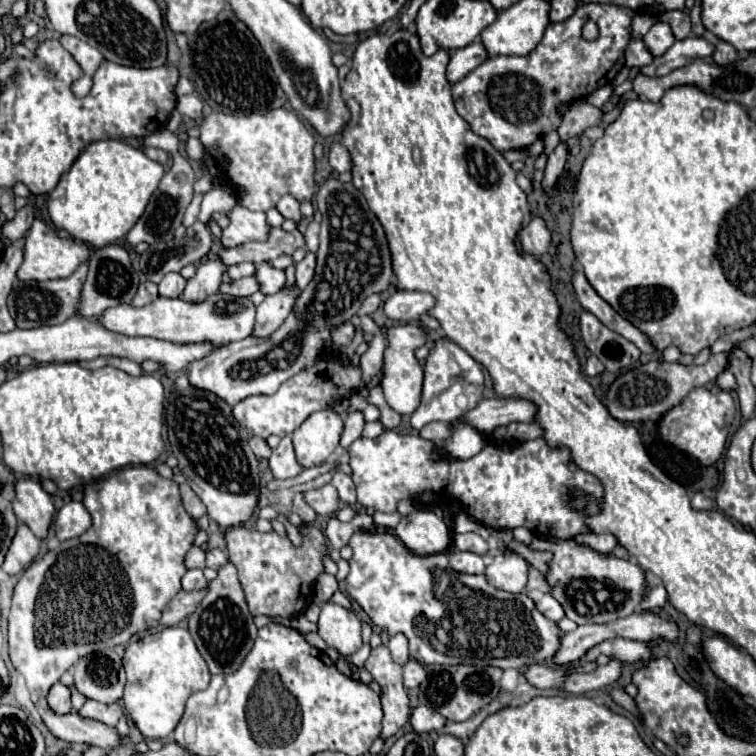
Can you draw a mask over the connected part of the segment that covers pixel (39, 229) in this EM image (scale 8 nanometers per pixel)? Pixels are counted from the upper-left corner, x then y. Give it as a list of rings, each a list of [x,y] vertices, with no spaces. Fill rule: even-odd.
[[[34,219],[30,231],[24,237],[24,263],[18,269],[18,279],[20,281],[46,281],[46,279],[60,279],[60,277],[68,277],[74,273],[74,269],[88,261],[90,257],[90,249],[84,243],[78,241],[68,241],[68,239],[60,239],[54,235],[54,229],[48,227],[46,223],[42,223],[40,219]]]

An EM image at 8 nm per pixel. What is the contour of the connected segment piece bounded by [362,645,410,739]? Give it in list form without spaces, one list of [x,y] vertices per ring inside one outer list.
[[[380,645],[372,649],[362,669],[366,669],[382,689],[384,721],[382,721],[380,735],[388,739],[394,733],[398,733],[410,717],[410,703],[408,703],[406,689],[402,685],[402,665],[398,665],[390,657],[390,651],[386,645]]]

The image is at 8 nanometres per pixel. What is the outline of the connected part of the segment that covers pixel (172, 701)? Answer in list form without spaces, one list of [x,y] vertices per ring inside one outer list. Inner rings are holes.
[[[166,627],[132,641],[122,661],[128,677],[122,703],[132,723],[148,739],[168,737],[176,729],[188,697],[206,689],[210,681],[208,665],[186,627]]]

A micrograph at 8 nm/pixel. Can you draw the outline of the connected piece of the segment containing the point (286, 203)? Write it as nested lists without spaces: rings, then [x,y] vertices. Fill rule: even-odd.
[[[284,195],[284,197],[278,201],[276,209],[282,213],[284,219],[292,219],[292,221],[296,221],[296,223],[302,221],[302,215],[300,215],[300,209],[298,209],[298,201],[296,201],[292,195]]]

